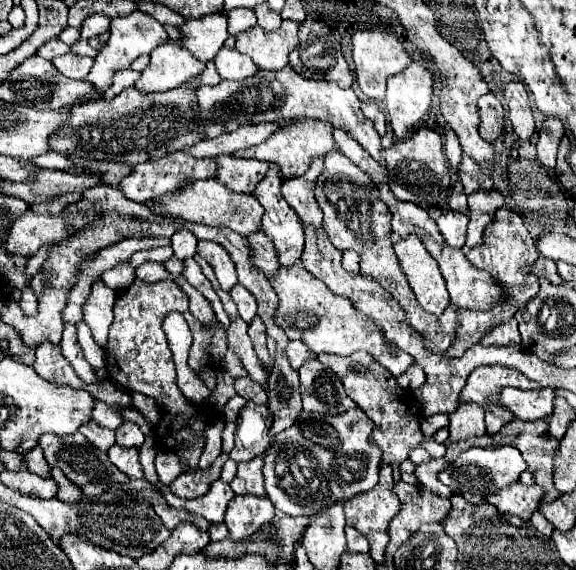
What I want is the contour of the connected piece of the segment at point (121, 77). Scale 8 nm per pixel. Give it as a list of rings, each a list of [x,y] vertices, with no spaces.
[[[121,69],[116,71],[116,75],[114,76],[113,85],[105,91],[105,93],[101,93],[101,99],[105,99],[105,101],[111,101],[117,93],[121,93],[123,89],[127,89],[127,87],[133,87],[135,85],[135,81],[139,79],[139,71],[133,71],[133,69]]]

